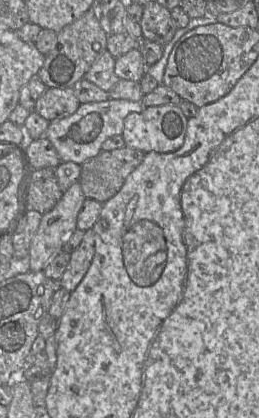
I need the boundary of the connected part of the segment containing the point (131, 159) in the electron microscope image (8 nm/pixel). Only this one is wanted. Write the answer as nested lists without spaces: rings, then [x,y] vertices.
[[[124,145],[118,149],[101,150],[95,157],[80,165],[78,182],[87,199],[93,199],[105,203],[116,195],[127,177],[142,162],[145,152]]]

